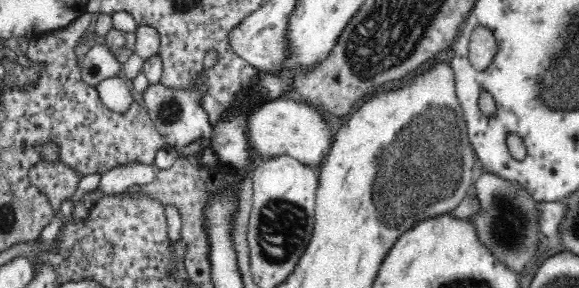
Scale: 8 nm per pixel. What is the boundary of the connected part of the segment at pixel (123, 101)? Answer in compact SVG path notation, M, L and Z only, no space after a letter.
M106 77L106 79L98 81L93 88L94 92L98 94L100 102L115 112L126 111L135 94L129 85L129 78L126 77Z

